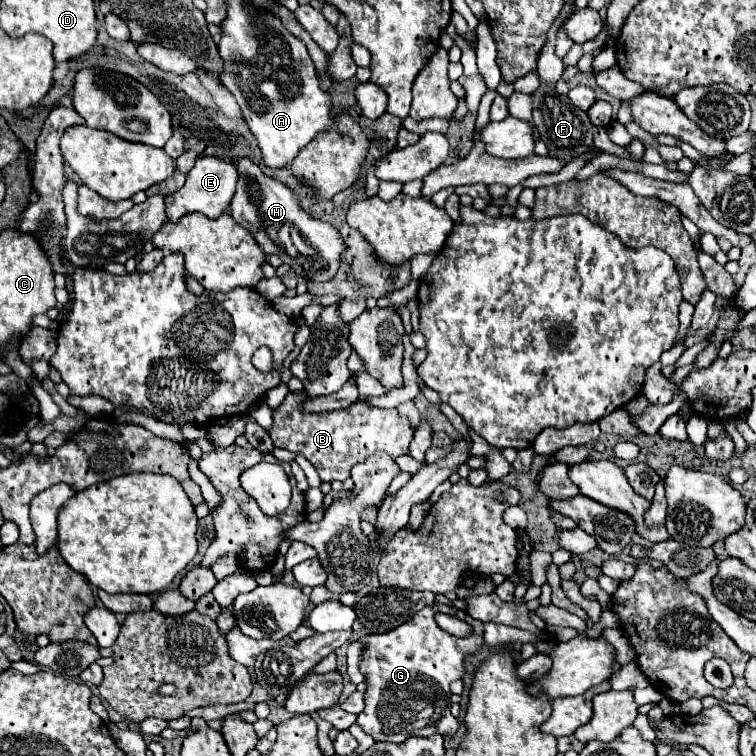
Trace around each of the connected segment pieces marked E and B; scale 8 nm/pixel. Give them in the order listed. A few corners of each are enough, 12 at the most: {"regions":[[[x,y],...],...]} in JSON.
{"regions":[[[200,156],[166,196],[168,220],[228,212],[238,170]],[[290,392],[268,432],[322,482],[346,480],[374,452],[408,454],[412,428],[360,398],[300,414]]]}

